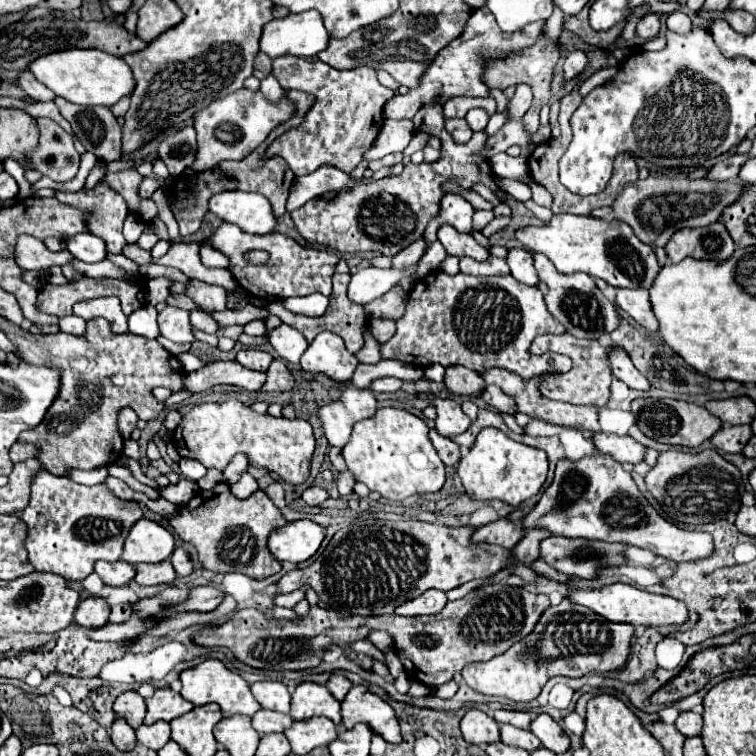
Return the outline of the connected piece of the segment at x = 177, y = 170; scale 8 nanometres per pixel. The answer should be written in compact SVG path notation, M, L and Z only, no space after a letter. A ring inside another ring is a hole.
M184 127L178 133L164 137L158 147L158 155L168 165L170 175L180 175L184 169L192 167L196 159L194 127Z

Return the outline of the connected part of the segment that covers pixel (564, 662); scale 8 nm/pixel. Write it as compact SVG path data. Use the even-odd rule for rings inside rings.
M564 599L560 605L548 607L534 631L514 643L506 653L490 661L466 665L462 675L466 681L472 681L472 689L484 695L506 697L512 701L532 701L554 675L582 677L588 673L622 669L630 651L632 635L632 625L610 623L600 615L594 615L588 607L578 607Z

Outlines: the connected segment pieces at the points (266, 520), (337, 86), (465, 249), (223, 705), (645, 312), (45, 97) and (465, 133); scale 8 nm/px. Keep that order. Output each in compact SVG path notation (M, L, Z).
M224 489L222 493L210 493L208 499L204 499L202 495L208 493L200 491L186 505L176 505L176 513L168 517L168 523L182 541L196 547L198 559L204 569L214 573L238 571L254 579L264 579L280 571L282 565L268 551L266 539L270 531L286 525L286 519L264 491L258 489L248 499L238 499L230 489Z
M290 55L274 59L272 75L278 79L282 89L298 89L314 95L314 105L300 127L288 129L274 139L272 155L280 155L296 177L308 175L326 163L348 173L354 171L378 137L384 123L382 105L394 97L394 91L380 85L376 71L370 67L338 71L322 61L306 61Z
M442 225L438 229L438 241L444 245L448 255L456 255L456 257L468 255L468 257L478 259L478 261L488 259L488 249L478 245L478 241L472 235L456 231L452 225Z
M206 659L202 661L200 665L192 667L192 669L186 669L180 673L180 681L182 681L182 691L180 695L194 703L194 705L206 705L206 703L218 703L220 709L222 709L222 715L224 717L230 717L230 715L236 715L236 713L242 713L242 715L248 715L252 717L260 705L258 701L252 697L250 693L250 685L234 671L230 671L220 659Z
M618 287L616 289L616 305L622 311L626 311L642 327L646 327L650 331L658 331L658 321L652 313L652 307L650 307L648 289L644 289L644 287L636 287L636 289Z
M28 69L26 71L18 71L18 79L16 79L18 87L26 91L28 97L36 99L36 101L52 101L56 95L46 87L42 85Z
M446 119L444 127L456 143L466 143L472 137L472 129L468 127L466 119Z

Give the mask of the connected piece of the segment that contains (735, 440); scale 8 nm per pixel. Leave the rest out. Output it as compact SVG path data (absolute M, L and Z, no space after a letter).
M734 425L734 427L722 427L710 441L720 451L740 453L750 437L752 437L750 425Z

